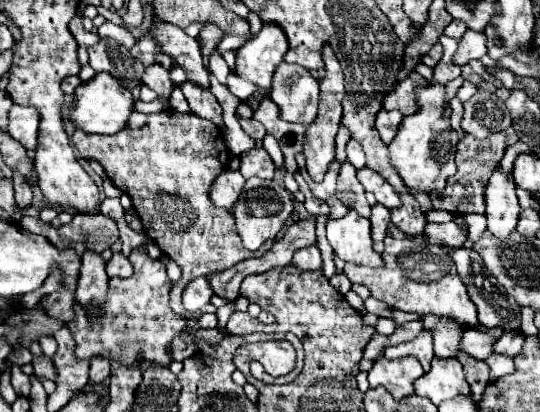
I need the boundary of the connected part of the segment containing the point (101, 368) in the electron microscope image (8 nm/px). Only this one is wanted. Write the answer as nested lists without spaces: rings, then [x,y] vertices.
[[[94,356],[90,360],[90,384],[102,384],[110,376],[110,362],[106,356]]]

